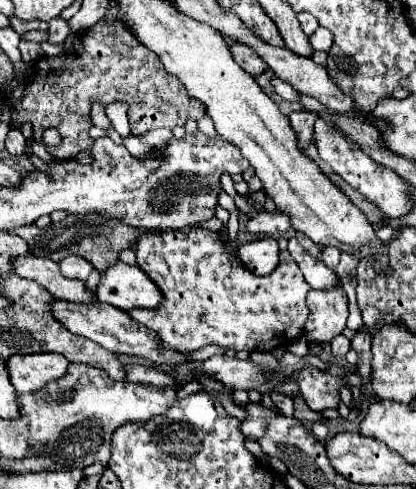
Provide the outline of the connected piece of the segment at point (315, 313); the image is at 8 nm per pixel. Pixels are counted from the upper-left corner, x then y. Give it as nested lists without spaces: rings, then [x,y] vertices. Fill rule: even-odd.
[[[311,289],[307,293],[307,307],[309,307],[309,317],[303,327],[303,337],[311,343],[329,343],[335,335],[343,333],[345,321],[347,321],[347,297],[343,291],[333,289],[333,291],[315,291]]]

